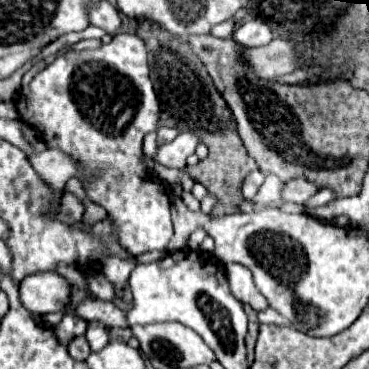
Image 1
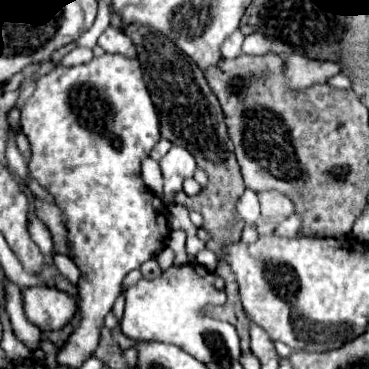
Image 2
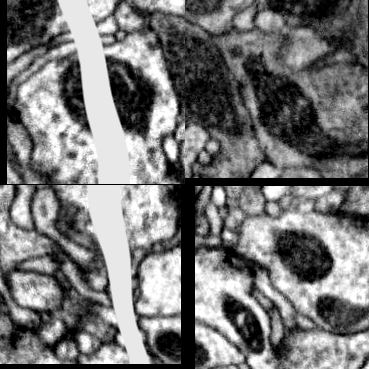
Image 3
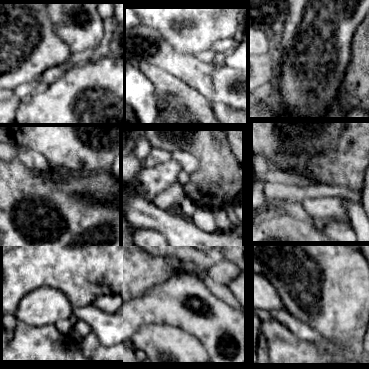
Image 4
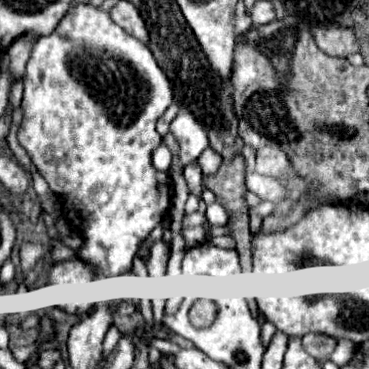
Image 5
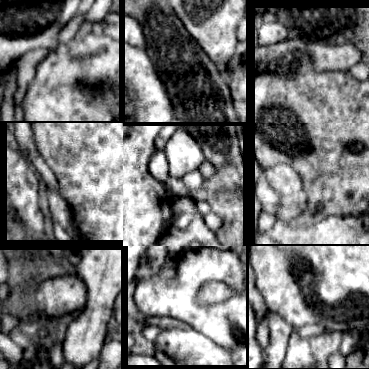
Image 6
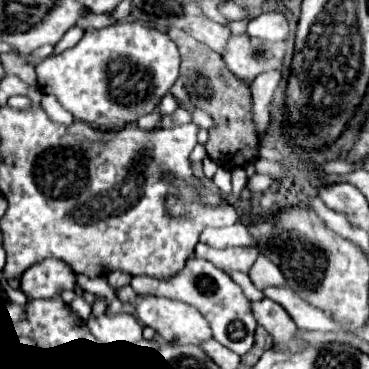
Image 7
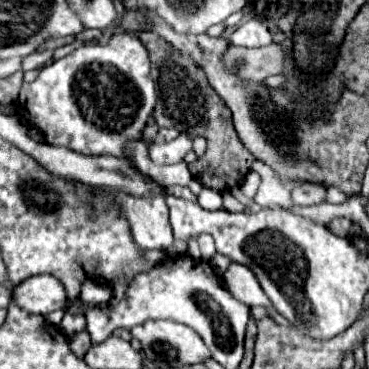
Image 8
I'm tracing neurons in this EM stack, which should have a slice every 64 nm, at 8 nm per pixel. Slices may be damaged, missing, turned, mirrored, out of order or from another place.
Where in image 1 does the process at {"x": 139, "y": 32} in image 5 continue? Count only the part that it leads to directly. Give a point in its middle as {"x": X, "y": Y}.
{"x": 106, "y": 17}

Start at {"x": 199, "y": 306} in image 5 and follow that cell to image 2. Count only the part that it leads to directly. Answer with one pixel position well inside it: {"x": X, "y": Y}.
{"x": 191, "y": 116}

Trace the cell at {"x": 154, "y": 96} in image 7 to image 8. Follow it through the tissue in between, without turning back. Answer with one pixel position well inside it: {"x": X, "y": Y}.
{"x": 97, "y": 100}

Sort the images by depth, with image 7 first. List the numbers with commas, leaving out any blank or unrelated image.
7, 4, 8, 1, 3, 2, 6, 5

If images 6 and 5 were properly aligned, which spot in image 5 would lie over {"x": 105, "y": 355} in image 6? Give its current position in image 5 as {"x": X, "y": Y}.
{"x": 108, "y": 358}

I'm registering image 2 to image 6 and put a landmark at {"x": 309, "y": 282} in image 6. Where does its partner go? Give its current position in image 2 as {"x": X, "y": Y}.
{"x": 298, "y": 302}

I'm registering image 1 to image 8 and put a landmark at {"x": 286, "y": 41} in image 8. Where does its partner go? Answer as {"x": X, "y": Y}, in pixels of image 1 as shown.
{"x": 286, "y": 41}

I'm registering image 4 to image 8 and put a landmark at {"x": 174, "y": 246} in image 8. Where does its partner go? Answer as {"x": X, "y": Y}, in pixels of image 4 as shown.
{"x": 174, "y": 254}

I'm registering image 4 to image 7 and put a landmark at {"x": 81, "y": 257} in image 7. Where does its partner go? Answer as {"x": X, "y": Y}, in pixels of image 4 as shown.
{"x": 72, "y": 284}

